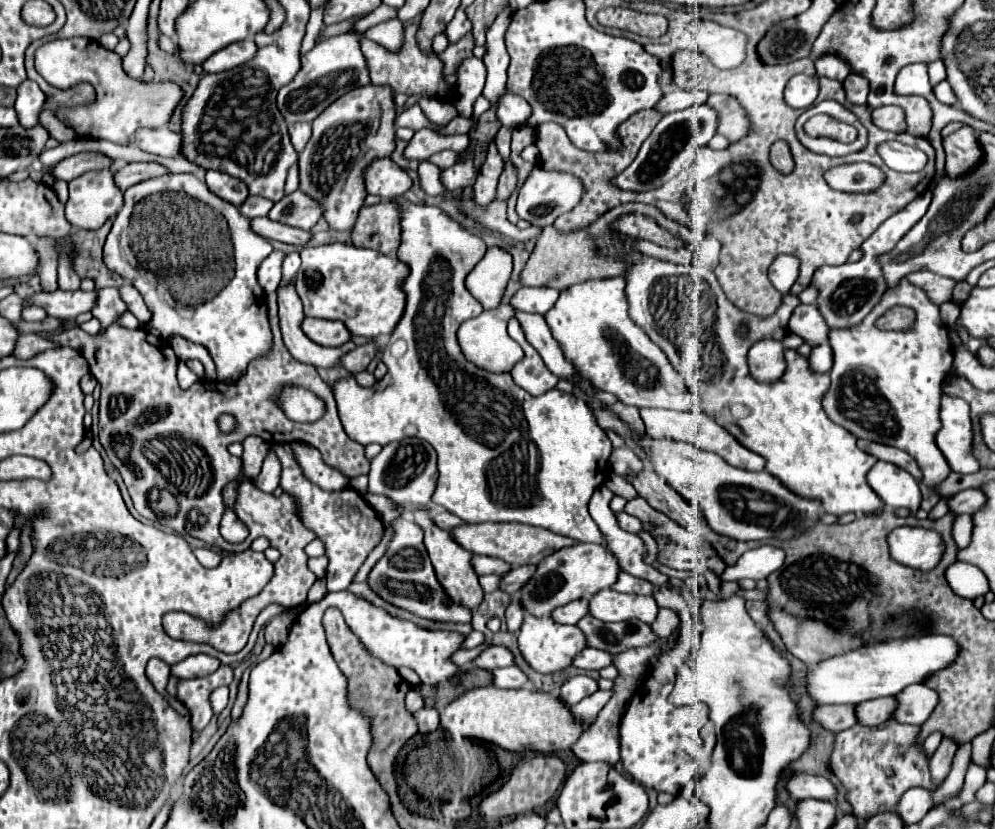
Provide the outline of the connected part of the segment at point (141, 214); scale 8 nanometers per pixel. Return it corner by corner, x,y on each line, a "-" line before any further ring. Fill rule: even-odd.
163,174
163,176
159,176
159,178
139,182
137,186
131,186
129,190
125,190
125,204
123,204
123,208
117,212
117,216
115,216
115,220
113,220
113,228
111,228
111,232
109,232
109,236
107,236
107,242
105,242
105,248
103,248
103,262
105,262
105,266
107,266
109,270
117,272
117,274
123,276
125,280
131,280
133,286
141,292
141,296
143,296
143,300
145,300
147,308
149,308
151,314
153,314
151,322
145,326
151,334
155,334
157,338
169,338
169,336
175,336
175,334
177,334
177,336
183,336
183,338
187,338
187,340
191,340
191,342
195,342
195,344
205,346
205,348
209,350
209,354
211,354
215,366
217,366
217,380
219,380
219,382
235,382
237,378
243,376
245,366
247,366
253,358
257,358
259,354
263,354
263,352
269,350
269,338
271,338
271,334
269,334
269,322
267,322
267,300
265,300
265,296
263,296
265,292
261,290
261,286
259,286
259,282
257,282
257,268
259,268
259,264
261,264
271,252
273,252
273,246
271,246
265,238
253,234
253,232
249,230
249,218
241,216
239,210
237,210
237,206
233,206
233,204
229,204
229,202
225,202
225,200
221,200
221,198
217,198
215,194
211,194
211,192
207,190
207,186
205,186
203,180
197,180
193,174
-
141,202
143,202
143,206
145,206
145,202
147,202
149,206
143,208
143,210
141,210
141,208
135,208
135,206
139,206
-
177,208
185,208
185,228
169,228
169,226
173,224
173,218
175,218
175,214
177,214

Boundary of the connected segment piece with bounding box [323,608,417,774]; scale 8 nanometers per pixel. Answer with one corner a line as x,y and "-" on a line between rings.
329,608
325,612
323,626
325,626
331,650
335,652
335,656
339,656
339,668
347,678
349,706
357,708
357,710
361,710
361,714
369,716
373,746
369,750
367,762
375,774
375,752
399,752
401,746
417,732
413,716
411,716
411,712
405,710
405,704
403,704
403,698
411,690
411,684
405,682
393,666
387,666
381,660
371,658
365,652
365,648
351,634
351,630
347,630
347,624
343,622
341,612
337,608

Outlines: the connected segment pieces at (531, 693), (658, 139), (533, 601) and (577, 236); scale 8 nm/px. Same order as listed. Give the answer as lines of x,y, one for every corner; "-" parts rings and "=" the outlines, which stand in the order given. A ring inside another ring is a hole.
495,686
467,690
457,700
447,704
441,710
441,728
453,736
483,740
483,742
495,744
503,750
509,750
509,752
533,750
533,752
541,752
541,754
569,750
573,746
573,742
577,742
577,738
585,730
583,726
577,726
577,722
573,722
569,708
563,702
559,702
559,698
555,698
555,696
549,696
545,692
535,692
535,690
499,690
=
699,104
699,106
691,106
687,110
665,114
659,120
659,124
653,128
651,136
643,142
633,164
629,168
625,168
619,176
613,178
613,186
621,188
621,190
645,192
645,190
653,190
653,188
665,184
667,180
671,180
675,176
675,174
667,174
667,172
671,168
675,170
675,168
683,166
689,158
693,158
695,150
699,146
707,146
707,142
715,136
715,128
717,128
717,112
707,104
=
573,544
567,548
561,548
549,556
545,556
539,564
535,574
527,580
527,584
515,594
523,610
527,610
535,618
549,616
555,608
565,606
573,600
589,600
593,594
597,594
603,588
609,588
617,580
619,564
617,558
607,552
601,546
595,544
=
626,203
621,204
609,212
601,214
593,224
579,228
579,230
571,230
569,232
561,232
555,226
547,226
541,234
541,240
537,240
537,246
529,258
529,262
525,264
525,268
519,274
519,282
521,286
551,286
551,288
559,288
565,290
567,286
575,286
587,280
605,280
605,278
615,278
623,272
623,264
619,260
607,258
607,256
621,256
623,252
629,252
631,248
623,246
623,244
613,244
609,240
609,236
613,234
613,230
609,230
609,224
623,214
631,212
645,212
649,217
653,218
657,224
669,230
672,234
682,238
681,233
671,231
669,218
665,216
658,208
644,203

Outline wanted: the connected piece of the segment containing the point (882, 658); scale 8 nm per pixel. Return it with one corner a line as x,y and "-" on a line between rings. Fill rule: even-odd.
925,634
919,638
893,640
883,644
867,644
857,650
825,658
817,666
807,666
805,690
815,704
857,704
855,716
861,726
879,726
887,722
895,710
893,698
909,684
919,684
931,672
941,670
957,656
957,642
941,634
-
875,698
875,700
871,700
-
865,700
865,702
863,702

